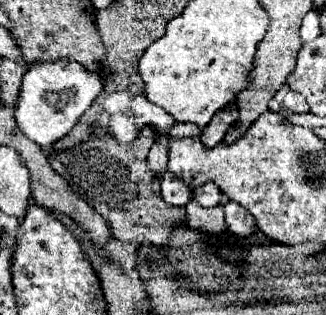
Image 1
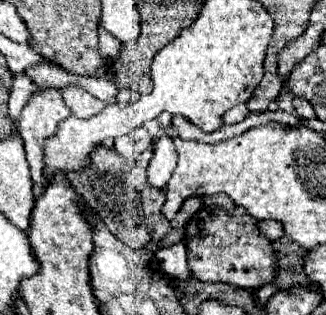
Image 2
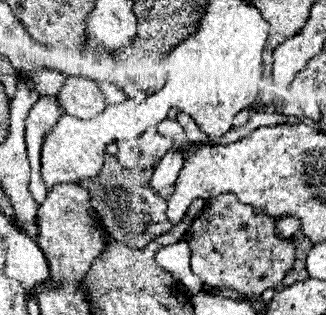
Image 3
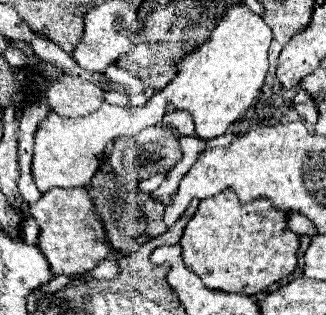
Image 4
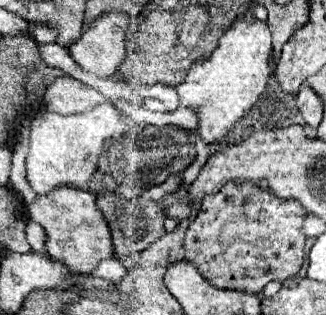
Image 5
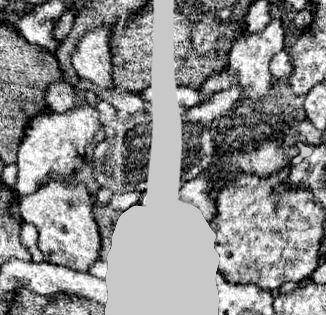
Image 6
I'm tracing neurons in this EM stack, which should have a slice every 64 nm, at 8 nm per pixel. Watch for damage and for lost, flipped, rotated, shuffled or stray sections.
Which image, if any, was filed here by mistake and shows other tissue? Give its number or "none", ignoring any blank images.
none

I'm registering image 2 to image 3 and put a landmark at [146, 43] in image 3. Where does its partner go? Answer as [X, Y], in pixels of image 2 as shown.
[150, 43]

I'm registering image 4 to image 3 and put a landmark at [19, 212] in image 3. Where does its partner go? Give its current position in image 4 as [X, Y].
[15, 212]

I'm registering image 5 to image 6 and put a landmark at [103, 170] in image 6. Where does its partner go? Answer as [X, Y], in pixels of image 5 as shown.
[115, 170]

